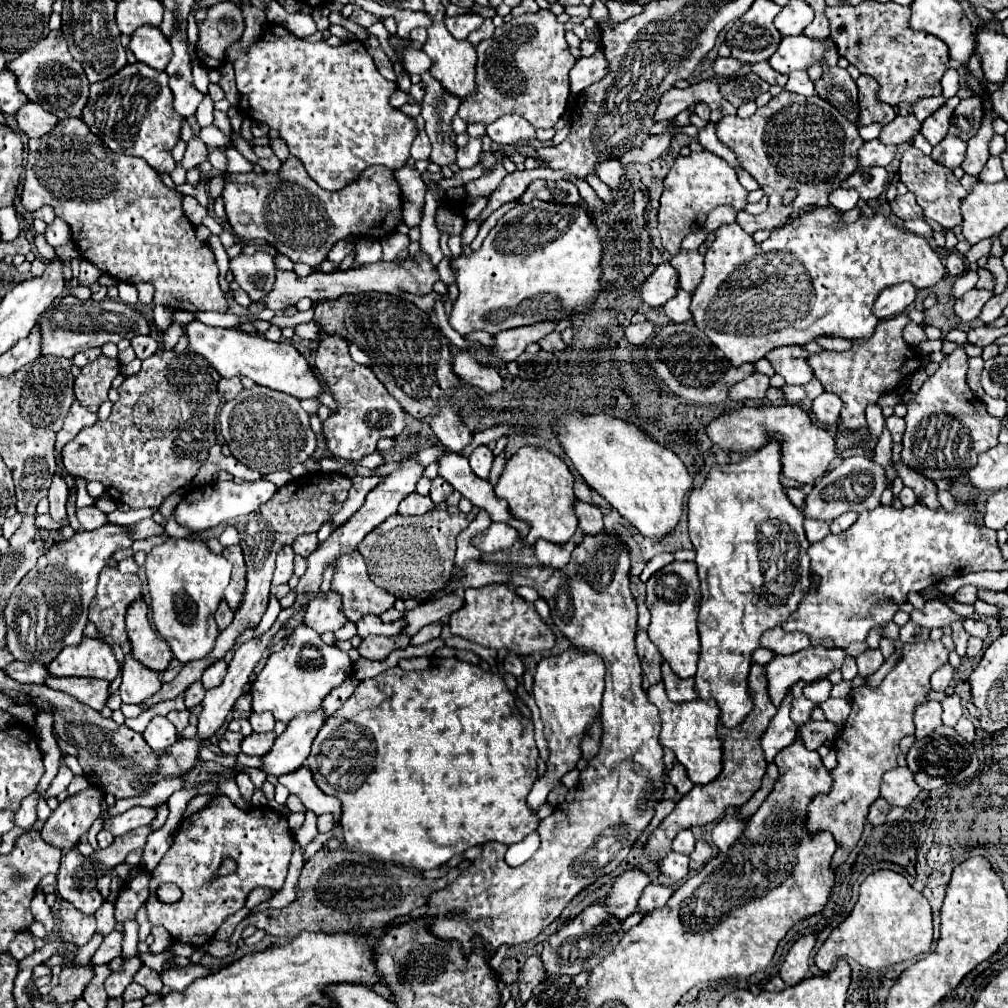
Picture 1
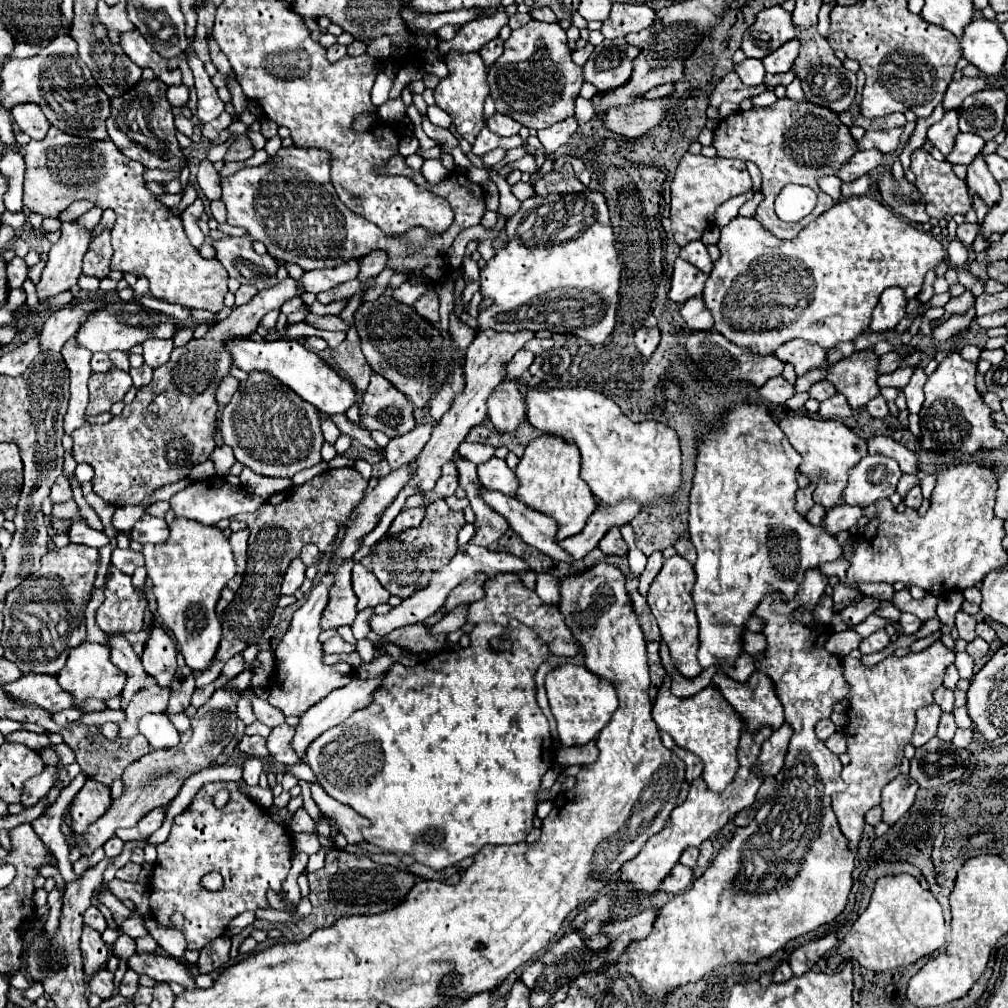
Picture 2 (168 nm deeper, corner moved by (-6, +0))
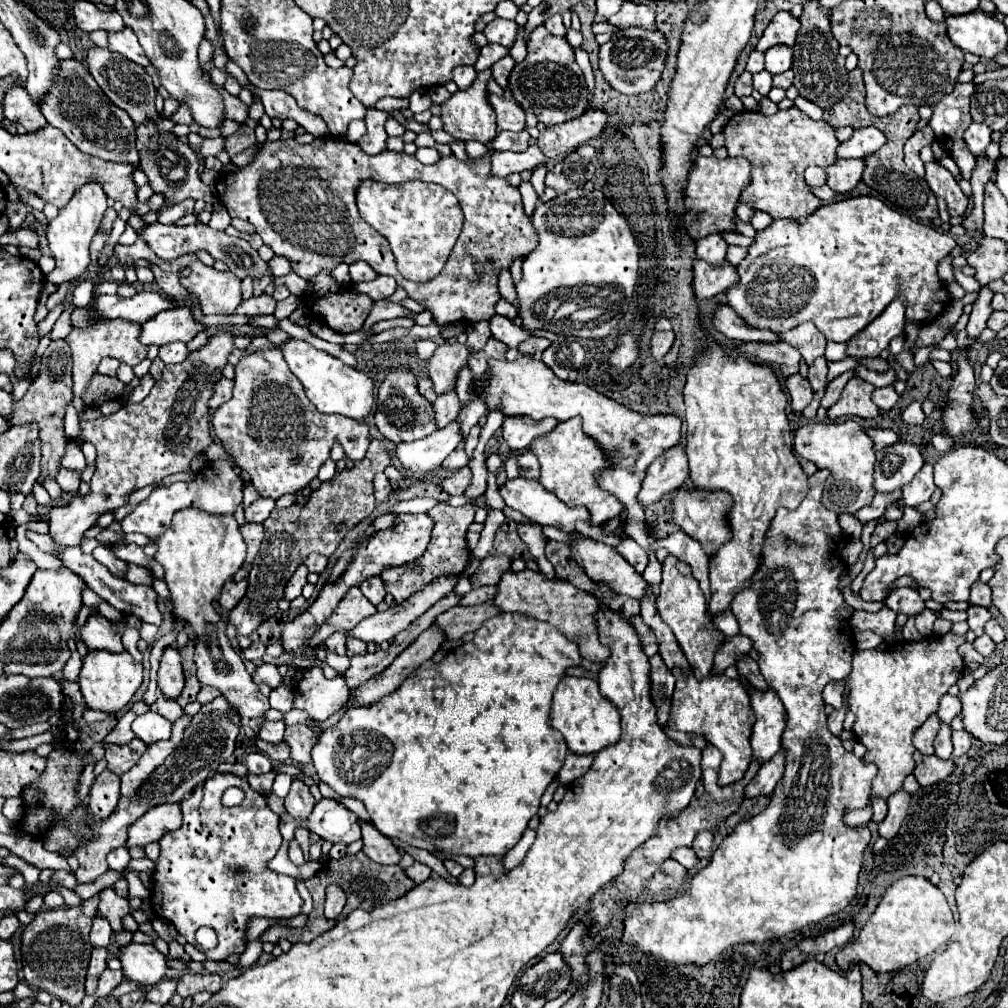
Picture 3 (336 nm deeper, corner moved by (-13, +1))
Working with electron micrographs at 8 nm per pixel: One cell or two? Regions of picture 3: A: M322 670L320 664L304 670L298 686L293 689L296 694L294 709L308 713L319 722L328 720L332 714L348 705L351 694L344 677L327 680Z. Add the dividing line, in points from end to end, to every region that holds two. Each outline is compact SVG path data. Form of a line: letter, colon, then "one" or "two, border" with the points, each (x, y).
A: one

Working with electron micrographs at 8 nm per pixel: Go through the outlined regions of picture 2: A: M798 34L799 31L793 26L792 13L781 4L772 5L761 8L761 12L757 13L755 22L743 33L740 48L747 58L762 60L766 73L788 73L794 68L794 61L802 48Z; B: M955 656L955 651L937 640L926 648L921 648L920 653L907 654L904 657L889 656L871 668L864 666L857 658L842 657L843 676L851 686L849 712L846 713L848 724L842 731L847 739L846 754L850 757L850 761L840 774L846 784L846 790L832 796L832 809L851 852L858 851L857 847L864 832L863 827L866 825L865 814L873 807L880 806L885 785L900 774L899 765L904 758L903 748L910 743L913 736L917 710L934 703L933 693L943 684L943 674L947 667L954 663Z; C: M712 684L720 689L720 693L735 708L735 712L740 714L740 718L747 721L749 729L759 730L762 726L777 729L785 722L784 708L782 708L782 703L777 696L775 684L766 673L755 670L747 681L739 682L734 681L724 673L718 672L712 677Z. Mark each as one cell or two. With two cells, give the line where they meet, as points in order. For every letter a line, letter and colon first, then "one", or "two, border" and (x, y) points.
A: two, border (797, 36), (790, 38), (769, 52), (762, 60)
B: one
C: one

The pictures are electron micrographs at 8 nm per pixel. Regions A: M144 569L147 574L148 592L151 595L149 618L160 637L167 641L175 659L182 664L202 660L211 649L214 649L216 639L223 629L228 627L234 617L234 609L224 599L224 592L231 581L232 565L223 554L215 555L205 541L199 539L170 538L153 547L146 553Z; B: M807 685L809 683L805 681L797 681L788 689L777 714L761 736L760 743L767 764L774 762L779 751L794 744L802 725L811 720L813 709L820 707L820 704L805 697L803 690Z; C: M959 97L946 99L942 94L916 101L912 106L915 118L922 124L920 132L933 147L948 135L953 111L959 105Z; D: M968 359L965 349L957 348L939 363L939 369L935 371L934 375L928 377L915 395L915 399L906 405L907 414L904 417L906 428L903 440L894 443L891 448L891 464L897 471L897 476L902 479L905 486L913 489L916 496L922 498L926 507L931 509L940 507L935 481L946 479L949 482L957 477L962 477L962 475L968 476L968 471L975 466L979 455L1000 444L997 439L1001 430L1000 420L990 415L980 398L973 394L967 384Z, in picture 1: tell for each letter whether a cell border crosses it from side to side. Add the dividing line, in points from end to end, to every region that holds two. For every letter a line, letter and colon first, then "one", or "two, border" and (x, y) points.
A: two, border (223, 597), (218, 602), (213, 615), (219, 632)
B: two, border (788, 694), (791, 696), (789, 716), (798, 731)
C: two, border (946, 99), (935, 110), (922, 123)
D: two, border (902, 442), (900, 450), (901, 459), (934, 482)

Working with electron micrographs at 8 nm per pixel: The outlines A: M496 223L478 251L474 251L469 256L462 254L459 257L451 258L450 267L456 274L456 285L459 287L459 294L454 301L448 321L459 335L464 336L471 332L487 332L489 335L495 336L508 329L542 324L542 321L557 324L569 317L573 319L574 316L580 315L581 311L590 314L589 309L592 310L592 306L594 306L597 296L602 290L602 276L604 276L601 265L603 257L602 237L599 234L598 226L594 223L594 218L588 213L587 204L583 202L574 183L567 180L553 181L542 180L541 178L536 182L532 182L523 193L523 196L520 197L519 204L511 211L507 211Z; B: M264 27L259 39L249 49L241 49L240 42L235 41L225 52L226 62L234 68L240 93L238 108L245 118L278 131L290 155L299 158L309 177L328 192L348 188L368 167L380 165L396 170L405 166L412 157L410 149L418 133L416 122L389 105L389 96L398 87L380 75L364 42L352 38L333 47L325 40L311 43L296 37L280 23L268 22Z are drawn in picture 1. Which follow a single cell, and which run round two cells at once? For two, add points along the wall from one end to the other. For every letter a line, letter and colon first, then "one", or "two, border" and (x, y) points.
A: two, border (519, 202), (526, 203), (534, 197), (560, 203), (578, 204), (582, 202)
B: one

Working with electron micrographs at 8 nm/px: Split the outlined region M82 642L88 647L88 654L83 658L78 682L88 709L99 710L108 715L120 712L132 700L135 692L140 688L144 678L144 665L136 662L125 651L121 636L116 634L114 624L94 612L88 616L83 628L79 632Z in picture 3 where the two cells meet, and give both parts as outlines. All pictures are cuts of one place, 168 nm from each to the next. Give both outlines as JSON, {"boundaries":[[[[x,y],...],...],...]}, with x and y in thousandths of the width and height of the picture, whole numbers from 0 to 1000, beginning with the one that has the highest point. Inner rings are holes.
{"boundaries":[[[[97,607],[87,611],[78,630],[88,646],[124,647],[120,631],[115,629],[111,616]]],[[[104,645],[88,646],[82,653],[78,667],[78,681],[87,703],[98,704],[107,709],[119,706],[131,694],[143,673],[143,660],[135,657],[129,649],[107,647]]]]}

